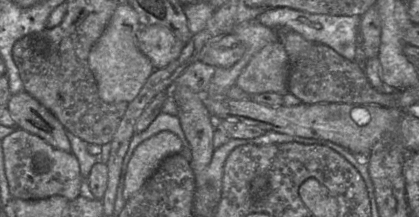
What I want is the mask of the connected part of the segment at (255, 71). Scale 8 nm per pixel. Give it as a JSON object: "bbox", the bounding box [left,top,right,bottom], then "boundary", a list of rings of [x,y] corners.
{"bbox":[235,42,289,95],"boundary":[[[275,42],[256,53],[236,80],[235,85],[249,95],[274,92],[285,95],[288,92],[289,57],[284,46]]]}

